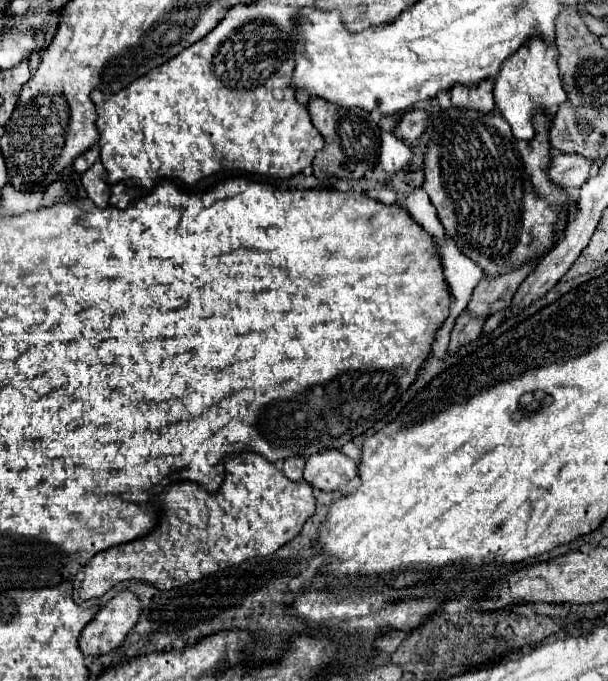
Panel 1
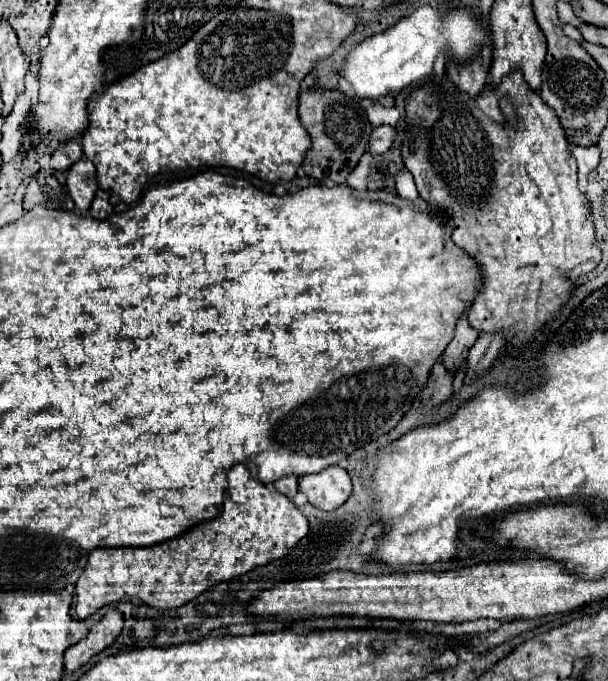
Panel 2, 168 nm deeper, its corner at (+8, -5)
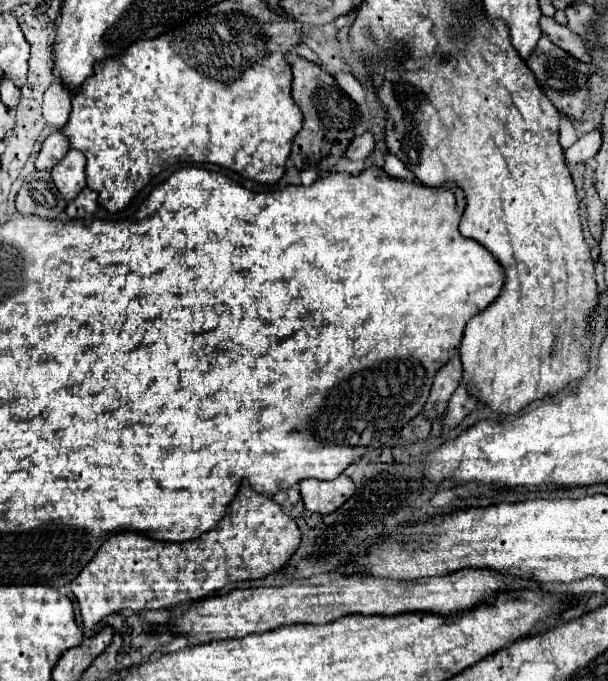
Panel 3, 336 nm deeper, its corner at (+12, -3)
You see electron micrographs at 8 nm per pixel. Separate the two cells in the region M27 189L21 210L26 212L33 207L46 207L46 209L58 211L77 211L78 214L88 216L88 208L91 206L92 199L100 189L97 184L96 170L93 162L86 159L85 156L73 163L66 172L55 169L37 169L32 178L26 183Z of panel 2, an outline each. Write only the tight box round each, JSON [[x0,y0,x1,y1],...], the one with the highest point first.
[[66,156,100,216],[21,169,76,212]]

